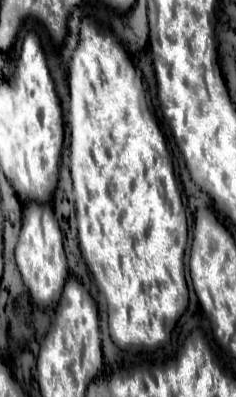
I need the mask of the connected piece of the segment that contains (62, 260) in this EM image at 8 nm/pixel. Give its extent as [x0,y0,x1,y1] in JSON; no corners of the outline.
[16,203,68,307]

